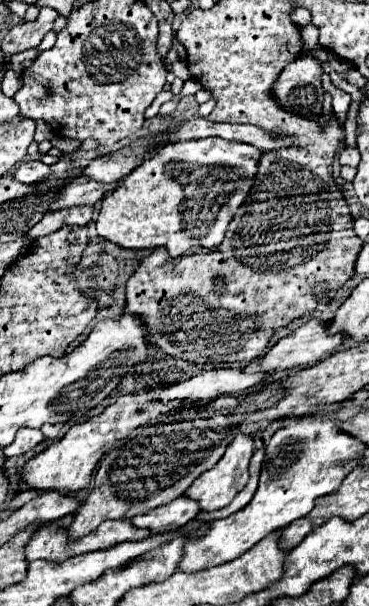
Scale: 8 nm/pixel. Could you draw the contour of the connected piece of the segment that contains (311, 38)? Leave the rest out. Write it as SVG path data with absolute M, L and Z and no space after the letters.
M307 24L303 26L303 48L309 50L317 44L317 38L319 38L319 28L313 26L313 24Z

